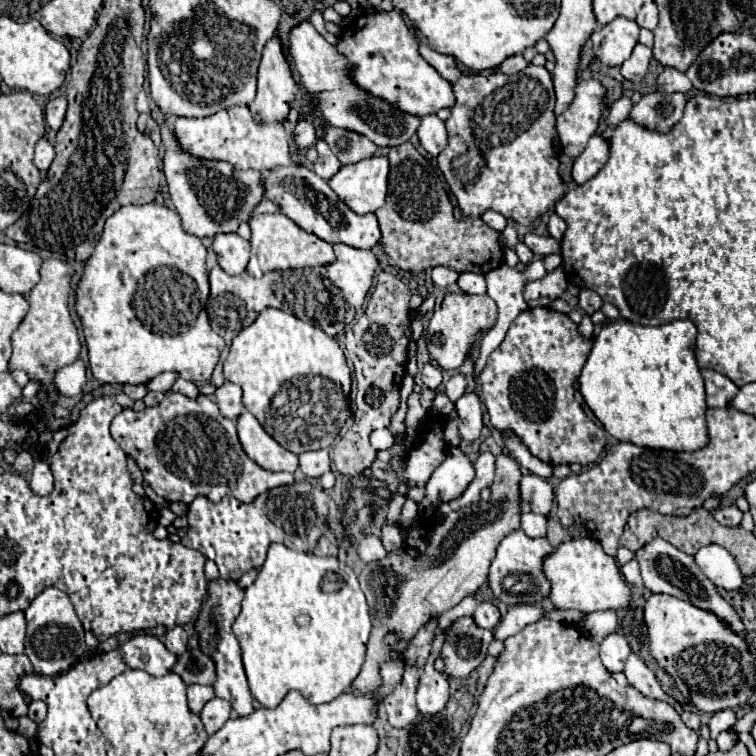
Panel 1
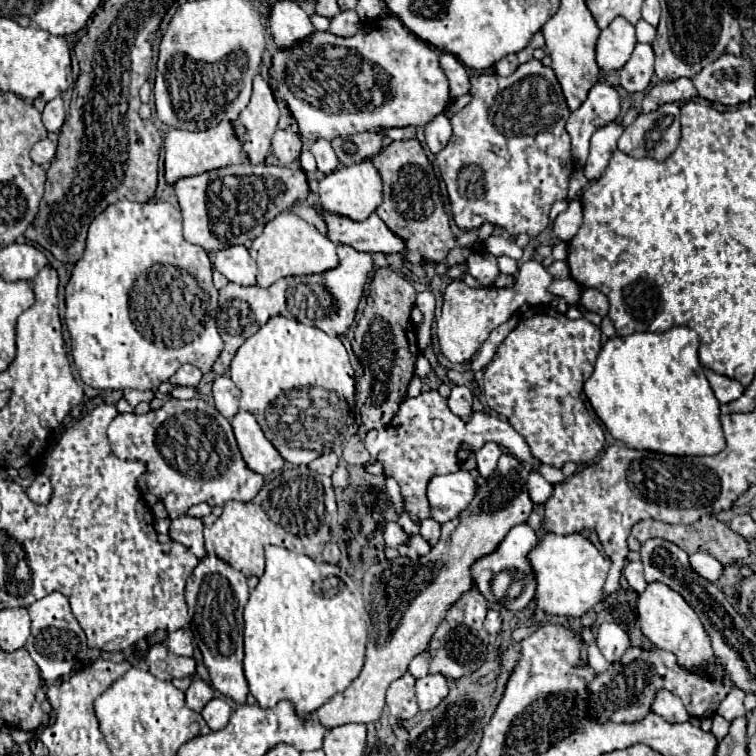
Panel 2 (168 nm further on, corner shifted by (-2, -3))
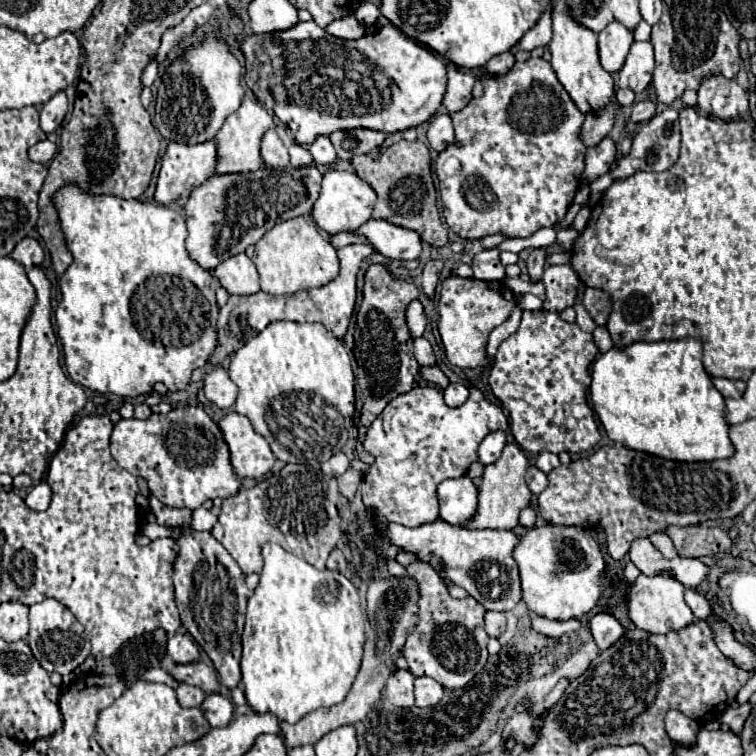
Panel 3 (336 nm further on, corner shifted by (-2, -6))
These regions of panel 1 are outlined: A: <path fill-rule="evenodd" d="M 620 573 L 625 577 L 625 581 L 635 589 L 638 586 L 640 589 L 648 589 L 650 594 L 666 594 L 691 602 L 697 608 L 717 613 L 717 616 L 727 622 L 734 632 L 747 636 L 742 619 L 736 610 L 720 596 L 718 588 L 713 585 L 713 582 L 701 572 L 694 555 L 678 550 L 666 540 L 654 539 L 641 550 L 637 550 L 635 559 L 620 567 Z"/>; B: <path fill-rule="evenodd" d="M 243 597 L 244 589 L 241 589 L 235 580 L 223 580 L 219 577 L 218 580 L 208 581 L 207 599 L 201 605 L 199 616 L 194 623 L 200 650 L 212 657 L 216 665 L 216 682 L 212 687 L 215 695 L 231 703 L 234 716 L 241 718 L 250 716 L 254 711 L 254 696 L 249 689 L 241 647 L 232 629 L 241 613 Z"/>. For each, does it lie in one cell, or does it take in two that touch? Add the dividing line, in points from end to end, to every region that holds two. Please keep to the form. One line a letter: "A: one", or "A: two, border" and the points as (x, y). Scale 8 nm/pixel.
A: two, border (633, 559), (638, 564), (644, 587)
B: one

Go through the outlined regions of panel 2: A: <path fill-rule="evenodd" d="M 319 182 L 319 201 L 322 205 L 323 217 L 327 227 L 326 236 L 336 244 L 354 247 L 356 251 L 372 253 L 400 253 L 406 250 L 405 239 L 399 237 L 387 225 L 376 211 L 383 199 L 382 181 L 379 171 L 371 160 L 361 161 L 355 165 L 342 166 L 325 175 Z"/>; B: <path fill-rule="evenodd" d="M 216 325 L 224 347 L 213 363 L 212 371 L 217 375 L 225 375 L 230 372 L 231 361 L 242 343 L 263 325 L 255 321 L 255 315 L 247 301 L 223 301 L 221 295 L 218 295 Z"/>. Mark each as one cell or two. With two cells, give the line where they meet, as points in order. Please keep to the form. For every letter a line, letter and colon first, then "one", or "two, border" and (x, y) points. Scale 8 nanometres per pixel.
A: two, border (322, 212), (340, 214), (357, 221), (363, 220), (373, 213)
B: one

